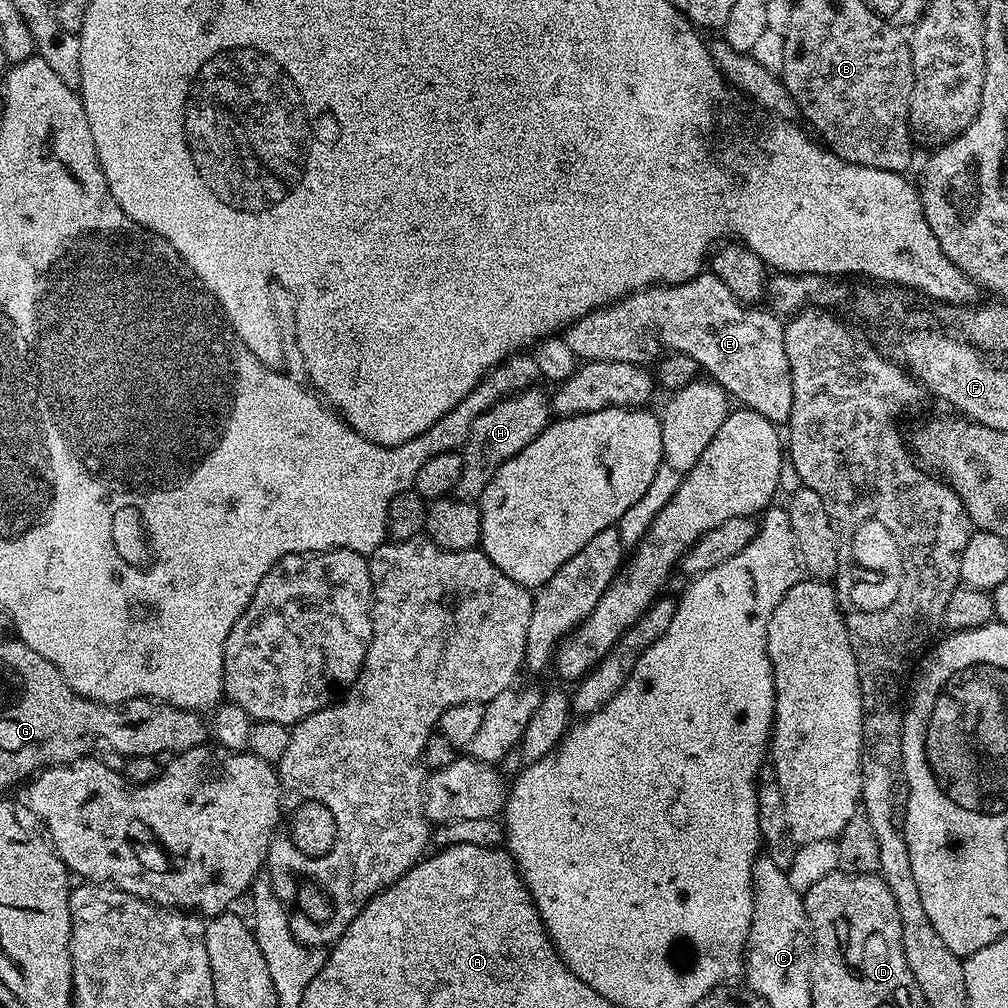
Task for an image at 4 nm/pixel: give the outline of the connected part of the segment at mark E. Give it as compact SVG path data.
M701 274L693 280L681 284L657 284L644 288L640 292L632 292L624 297L619 305L608 305L588 312L575 320L565 329L564 337L570 350L577 359L590 361L628 361L640 356L644 348L651 344L664 343L666 349L673 353L689 355L700 364L701 369L715 380L733 401L745 408L753 408L763 416L770 417L773 424L785 423L792 409L792 371L786 358L786 342L784 341L784 324L781 317L771 310L760 306L745 306L722 286L718 277Z

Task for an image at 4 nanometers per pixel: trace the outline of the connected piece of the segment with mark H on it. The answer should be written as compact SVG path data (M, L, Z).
M529 386L523 392L514 392L511 396L505 396L494 406L490 406L490 410L474 418L468 440L460 452L462 475L458 477L455 499L479 501L486 486L490 486L490 478L494 478L498 466L514 458L518 450L526 450L526 446L530 446L530 442L534 442L534 438L538 438L538 434L542 434L542 430L548 427L550 396L547 391L539 392L538 389L539 387Z

